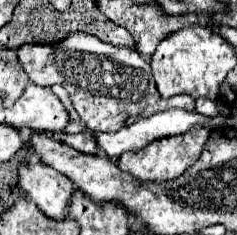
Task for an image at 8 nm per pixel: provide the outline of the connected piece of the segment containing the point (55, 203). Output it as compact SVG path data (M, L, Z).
M20 163L18 183L30 199L50 217L64 219L74 183L46 163Z

